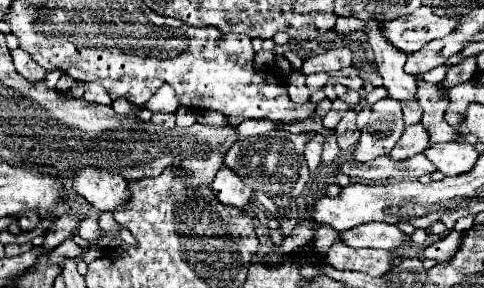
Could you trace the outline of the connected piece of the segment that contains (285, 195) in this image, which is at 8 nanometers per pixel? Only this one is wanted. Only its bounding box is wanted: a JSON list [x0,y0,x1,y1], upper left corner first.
[223,130,317,234]

